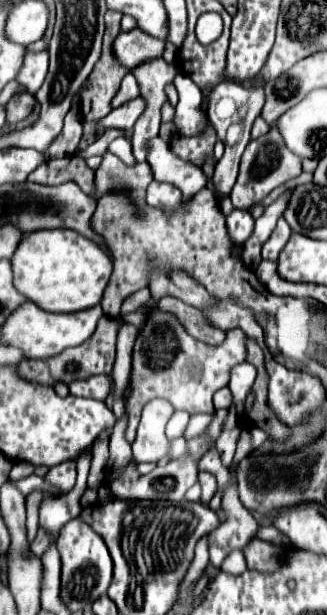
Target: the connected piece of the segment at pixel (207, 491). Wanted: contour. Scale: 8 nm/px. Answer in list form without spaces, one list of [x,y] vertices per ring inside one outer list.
[[[202,471],[202,473],[198,475],[198,481],[200,481],[200,485],[202,485],[202,503],[208,505],[208,501],[212,499],[212,495],[214,495],[216,489],[218,489],[216,477],[210,475],[210,473],[206,473],[206,471]]]

